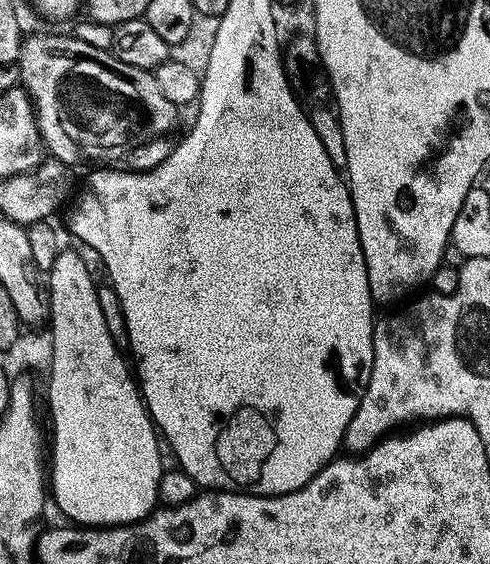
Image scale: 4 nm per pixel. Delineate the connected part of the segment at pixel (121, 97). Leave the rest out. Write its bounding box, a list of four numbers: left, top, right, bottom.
[18,36,180,167]

